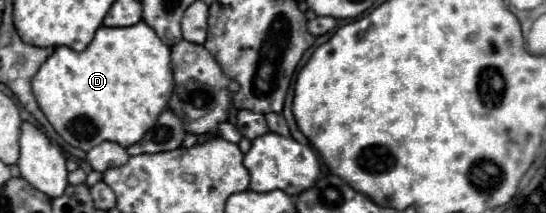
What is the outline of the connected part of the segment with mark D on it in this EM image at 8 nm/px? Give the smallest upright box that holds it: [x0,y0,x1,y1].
[33,20,171,152]

